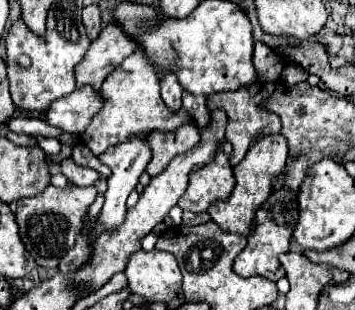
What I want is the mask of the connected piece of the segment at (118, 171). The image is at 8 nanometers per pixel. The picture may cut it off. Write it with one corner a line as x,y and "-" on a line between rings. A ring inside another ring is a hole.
147,131
147,133
137,133
137,135
133,135
131,139
119,143
119,145
109,147
105,153
102,153
98,157
107,167
111,167
113,173
111,173
111,177
107,179
105,205
103,205
103,209
101,209
101,213
99,213
99,219
97,219
97,221
99,221
99,225
97,225
97,235
105,233
105,231
111,229
111,227
121,225
121,221
125,219
125,211
127,211
125,201
127,201
129,193
135,189
135,185
139,183
139,177
141,177
141,173
145,171
147,163
151,161
151,149
149,149
149,145
145,145
145,143
147,143
147,137
149,137
149,131

